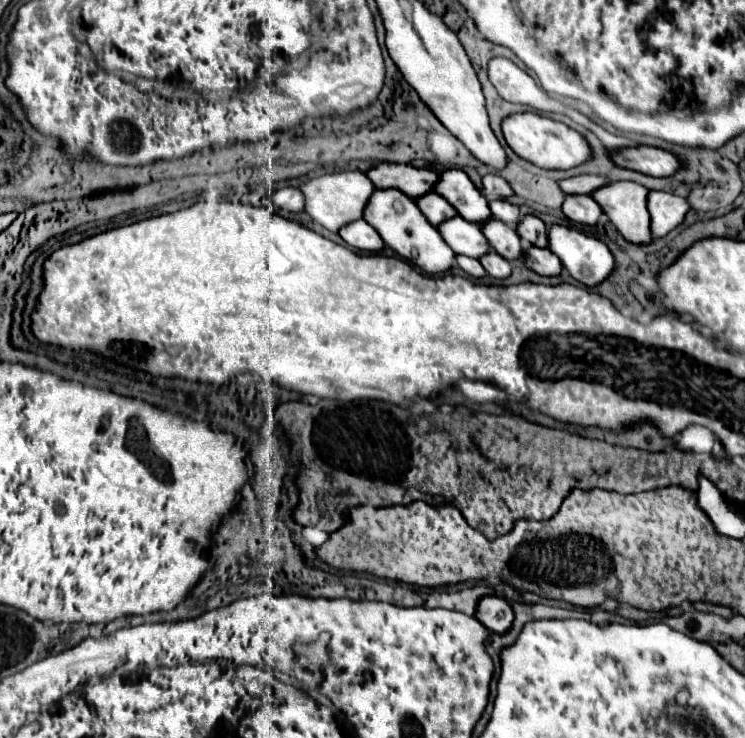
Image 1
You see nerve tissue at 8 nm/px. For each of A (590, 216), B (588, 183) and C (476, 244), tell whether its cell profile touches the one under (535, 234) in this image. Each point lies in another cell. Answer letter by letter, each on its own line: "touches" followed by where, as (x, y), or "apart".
A: apart
B: apart
C: apart

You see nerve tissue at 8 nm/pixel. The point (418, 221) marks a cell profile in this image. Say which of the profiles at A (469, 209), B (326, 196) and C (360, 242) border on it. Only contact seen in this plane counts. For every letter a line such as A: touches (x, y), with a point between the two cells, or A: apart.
A: apart
B: touches (366, 203)
C: touches (375, 231)

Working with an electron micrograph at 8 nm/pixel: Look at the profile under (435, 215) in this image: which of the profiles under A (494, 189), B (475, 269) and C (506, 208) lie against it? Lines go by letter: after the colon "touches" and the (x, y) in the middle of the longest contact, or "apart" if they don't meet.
A: apart
B: apart
C: apart

